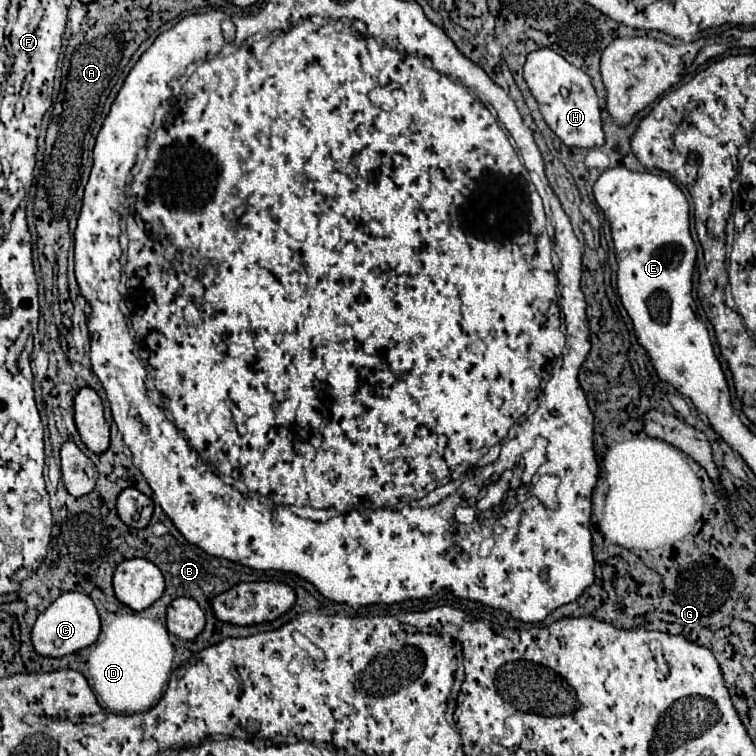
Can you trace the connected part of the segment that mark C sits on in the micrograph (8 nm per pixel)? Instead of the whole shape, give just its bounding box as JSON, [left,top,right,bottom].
[31,591,99,657]

